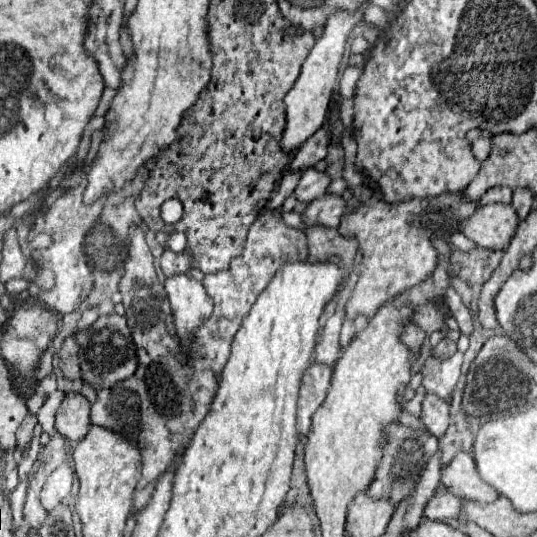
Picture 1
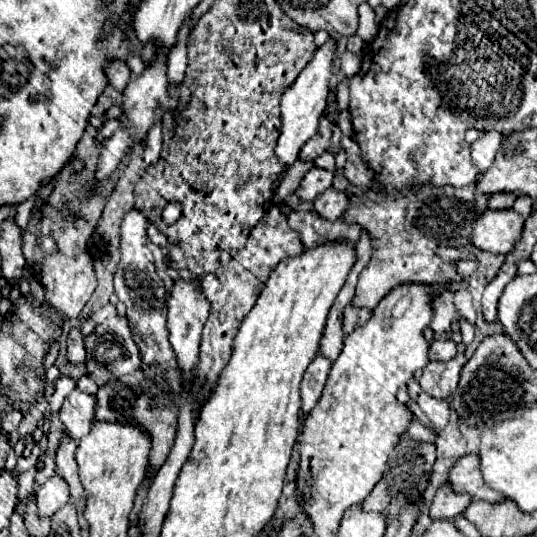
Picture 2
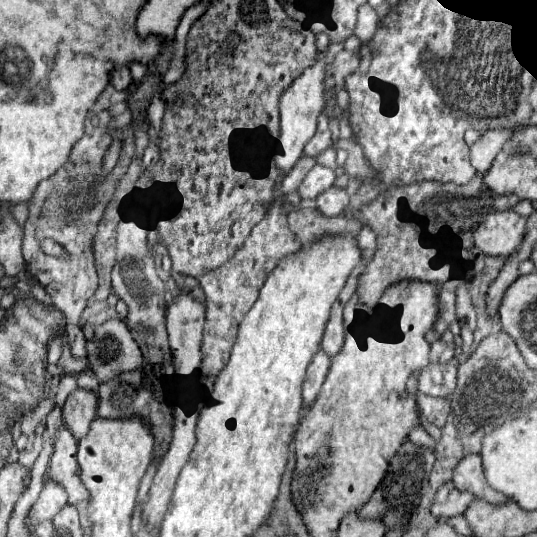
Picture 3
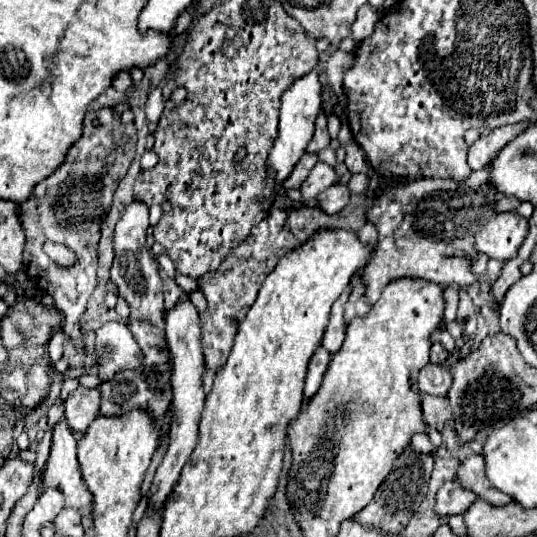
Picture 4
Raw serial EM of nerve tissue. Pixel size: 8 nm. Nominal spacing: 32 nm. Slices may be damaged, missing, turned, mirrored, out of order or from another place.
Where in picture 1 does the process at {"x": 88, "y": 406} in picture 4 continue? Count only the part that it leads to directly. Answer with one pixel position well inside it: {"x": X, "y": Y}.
{"x": 72, "y": 420}

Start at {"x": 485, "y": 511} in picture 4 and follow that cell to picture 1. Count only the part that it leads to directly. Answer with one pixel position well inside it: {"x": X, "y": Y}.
{"x": 499, "y": 518}

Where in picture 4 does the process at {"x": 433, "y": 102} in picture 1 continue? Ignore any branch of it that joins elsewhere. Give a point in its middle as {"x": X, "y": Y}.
{"x": 456, "y": 56}

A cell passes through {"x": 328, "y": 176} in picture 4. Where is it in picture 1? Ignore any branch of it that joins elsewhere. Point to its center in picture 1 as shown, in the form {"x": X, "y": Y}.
{"x": 312, "y": 184}

